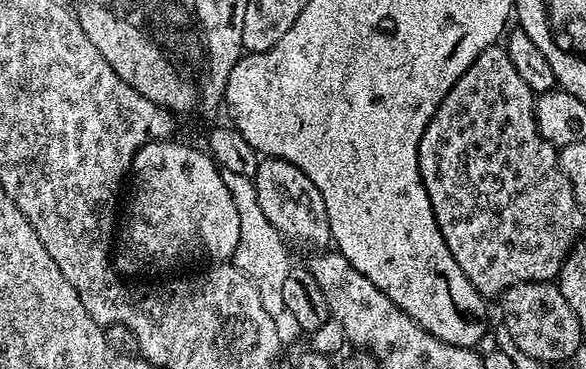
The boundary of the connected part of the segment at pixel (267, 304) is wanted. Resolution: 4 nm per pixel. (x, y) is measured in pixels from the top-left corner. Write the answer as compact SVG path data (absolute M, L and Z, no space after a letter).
M222 171L225 188L229 188L229 196L233 196L233 205L237 208L237 216L241 219L241 236L237 236L237 248L233 255L233 265L257 288L257 296L261 296L261 308L269 312L269 316L278 319L285 311L285 280L289 276L293 259L287 249L288 243L283 235L269 224L265 212L261 212L261 203L257 201L257 188L249 176L240 176L238 172Z

